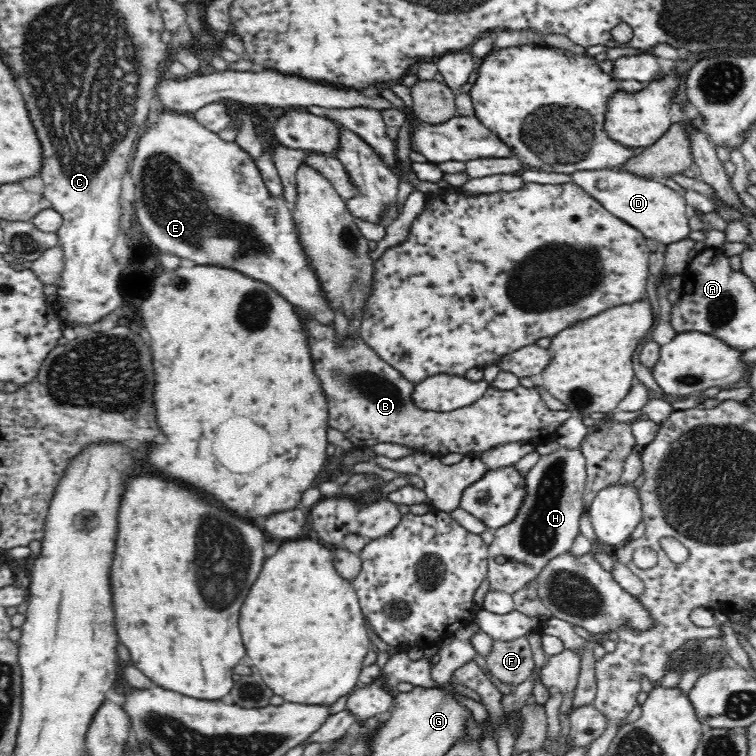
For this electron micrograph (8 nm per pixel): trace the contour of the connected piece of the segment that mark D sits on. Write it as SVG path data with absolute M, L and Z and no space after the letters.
M578 170L568 180L583 188L610 214L638 229L646 238L669 245L690 236L690 215L683 192L672 190L661 179L646 178L624 170Z

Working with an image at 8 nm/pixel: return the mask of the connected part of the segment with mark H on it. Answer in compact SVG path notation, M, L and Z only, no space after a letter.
M560 447L557 452L548 454L547 456L541 456L540 460L538 460L538 463L530 471L528 471L528 474L525 477L525 489L527 491L527 494L526 496L524 496L524 504L518 509L518 512L516 513L516 516L512 522L509 522L507 525L501 526L500 528L492 531L494 538L488 548L489 568L488 574L486 574L486 578L488 578L490 582L490 591L497 590L504 591L508 594L514 594L517 590L523 589L524 585L527 582L531 582L532 580L534 580L535 576L542 570L544 570L546 566L548 566L548 563L550 562L550 560L552 560L552 558L558 556L559 554L567 553L568 551L570 551L570 548L572 548L572 543L574 542L574 538L576 538L578 534L581 534L581 532L579 531L579 518L582 516L583 513L583 495L586 480L587 472L585 466L585 459L580 449L570 450L564 447Z

